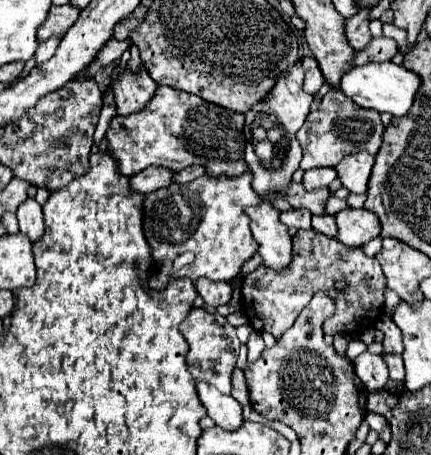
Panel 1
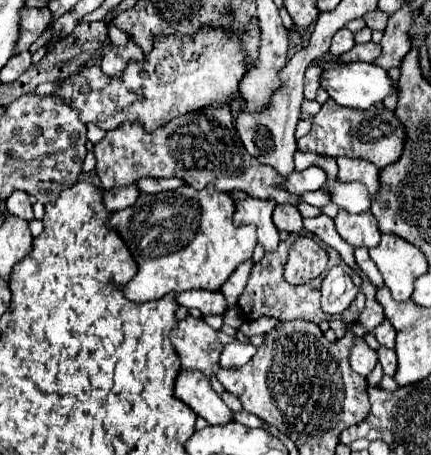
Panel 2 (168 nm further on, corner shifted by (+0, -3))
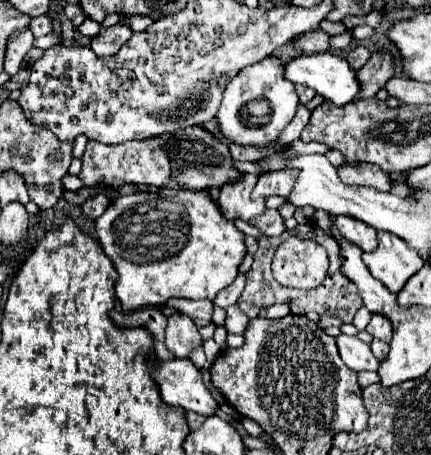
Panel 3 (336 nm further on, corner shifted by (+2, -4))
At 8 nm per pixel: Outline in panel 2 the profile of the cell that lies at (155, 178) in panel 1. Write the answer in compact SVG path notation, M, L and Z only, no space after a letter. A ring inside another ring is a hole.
M135 185L129 187L115 187L109 189L107 193L103 193L103 205L107 211L119 211L125 207L131 207L135 203L135 199L139 197L139 189Z

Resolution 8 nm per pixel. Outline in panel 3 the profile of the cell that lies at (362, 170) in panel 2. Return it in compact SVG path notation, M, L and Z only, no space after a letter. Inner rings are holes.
M343 162L339 168L339 178L345 184L357 184L357 186L373 186L381 192L391 190L391 176L385 174L377 164L369 162Z

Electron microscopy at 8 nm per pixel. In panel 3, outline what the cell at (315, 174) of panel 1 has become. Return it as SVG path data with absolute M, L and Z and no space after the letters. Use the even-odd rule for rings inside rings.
M277 170L277 172L267 172L259 176L259 182L253 190L253 198L269 198L273 194L277 196L289 196L297 180L297 170Z

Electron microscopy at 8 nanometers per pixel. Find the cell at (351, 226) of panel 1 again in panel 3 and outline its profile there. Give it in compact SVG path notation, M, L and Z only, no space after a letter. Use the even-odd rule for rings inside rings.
M337 216L335 226L337 226L339 234L343 238L347 238L347 242L353 242L363 252L369 252L369 250L377 248L377 232L375 232L375 228L363 224L363 222L355 220L355 218L349 218L349 216Z

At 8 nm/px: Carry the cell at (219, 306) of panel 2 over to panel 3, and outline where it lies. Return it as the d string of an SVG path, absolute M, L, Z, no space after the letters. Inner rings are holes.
M169 298L169 302L165 302L165 306L175 308L177 312L189 316L199 328L211 324L211 314L213 314L213 302L205 302L205 300L187 300L187 298Z

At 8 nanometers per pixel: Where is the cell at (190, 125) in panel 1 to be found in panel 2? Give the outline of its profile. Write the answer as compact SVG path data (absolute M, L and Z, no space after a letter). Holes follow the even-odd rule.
M203 109L203 113L189 113L187 117L177 117L157 129L155 133L143 133L139 125L123 123L119 129L107 133L95 143L95 173L101 179L103 189L113 189L119 185L131 185L139 177L177 177L195 189L205 189L213 185L217 191L233 193L245 191L257 199L275 199L277 203L299 203L299 197L279 189L279 175L273 167L261 165L251 157L233 127L231 109Z

